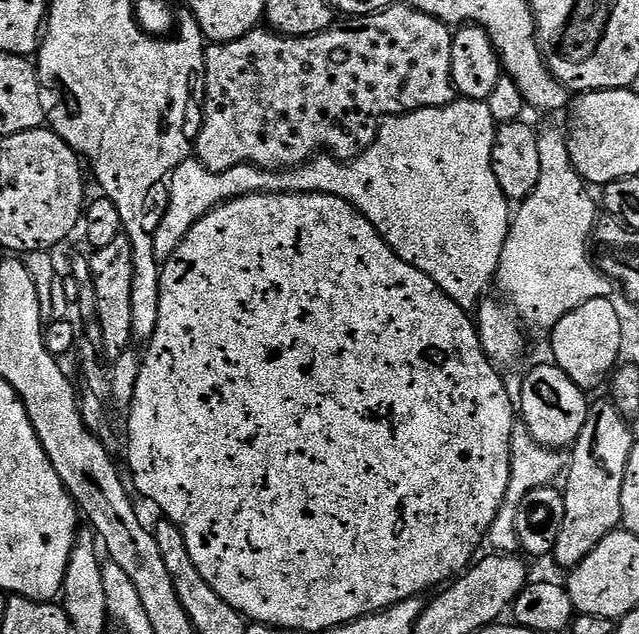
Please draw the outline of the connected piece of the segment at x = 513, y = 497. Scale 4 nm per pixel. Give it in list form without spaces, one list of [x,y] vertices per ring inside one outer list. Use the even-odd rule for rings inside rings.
[[[521,423],[515,424],[514,430],[512,431],[512,435],[510,436],[510,478],[508,479],[508,491],[504,495],[504,503],[500,507],[500,511],[496,515],[496,519],[492,523],[492,527],[490,528],[490,532],[488,534],[488,545],[491,545],[491,547],[494,548],[491,550],[497,551],[499,554],[502,554],[502,555],[514,555],[519,552],[518,540],[516,539],[516,531],[514,530],[514,528],[516,527],[516,511],[518,508],[520,508],[520,503],[521,503],[521,501],[524,500],[524,495],[528,495],[528,491],[532,491],[536,487],[544,487],[545,485],[554,485],[555,482],[557,482],[557,480],[556,480],[557,477],[559,480],[559,478],[561,478],[563,476],[563,473],[564,473],[563,454],[561,452],[559,452],[559,450],[549,449],[547,445],[537,445],[534,442],[534,440],[532,439],[532,435],[527,431],[525,425],[523,425]]]

